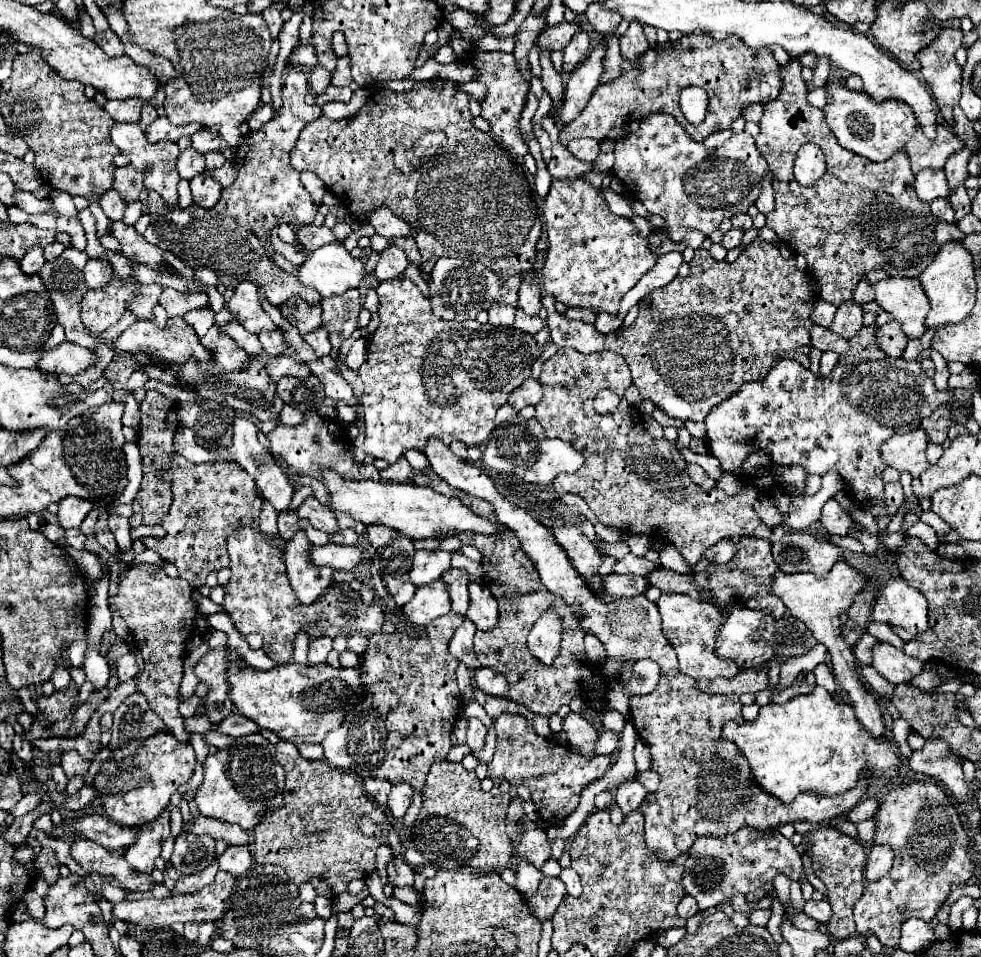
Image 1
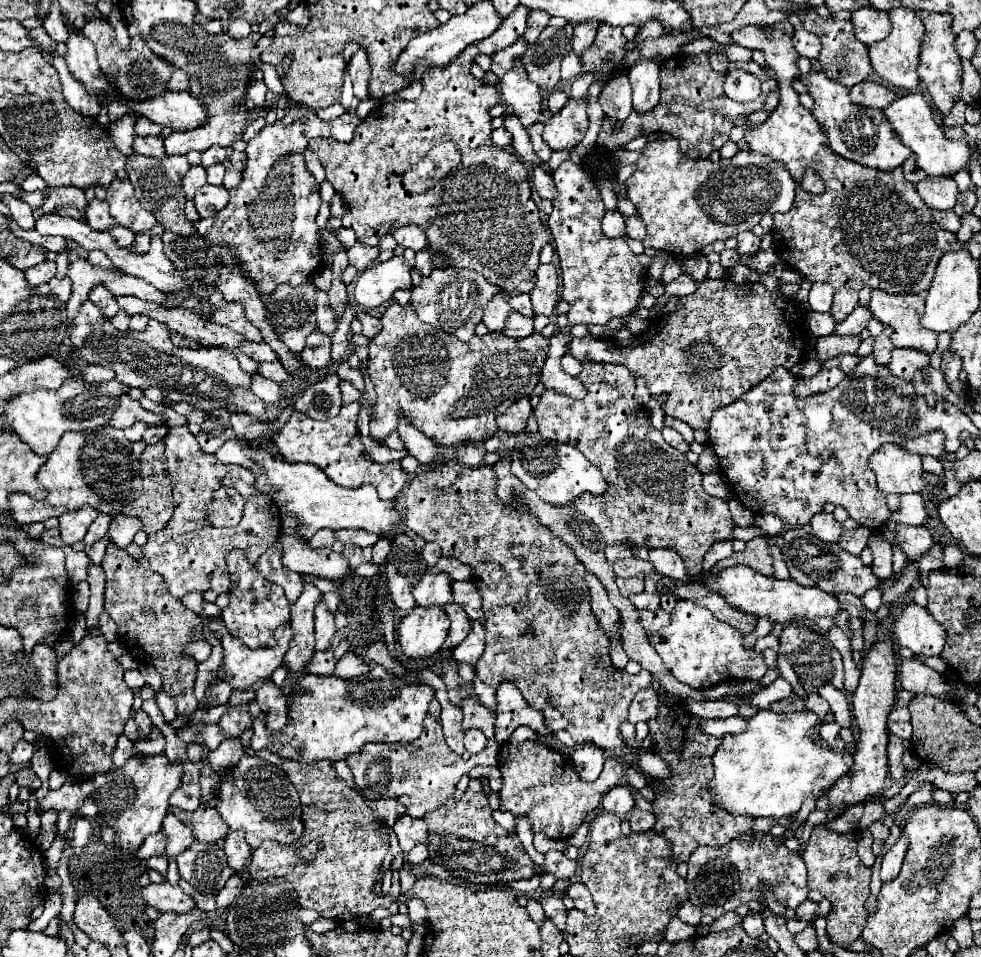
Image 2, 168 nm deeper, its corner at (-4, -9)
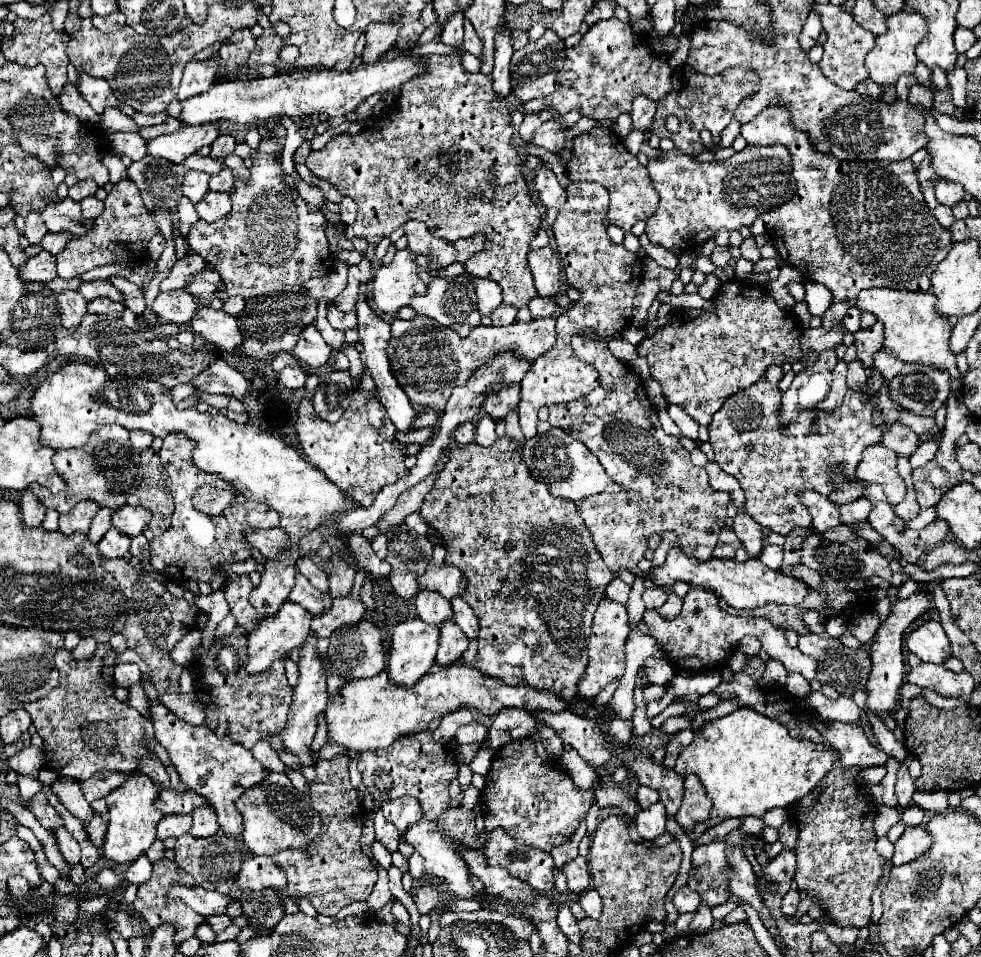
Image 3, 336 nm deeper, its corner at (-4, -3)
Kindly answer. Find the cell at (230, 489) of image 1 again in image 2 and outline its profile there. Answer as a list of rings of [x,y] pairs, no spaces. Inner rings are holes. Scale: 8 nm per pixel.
[[[186,426],[170,428],[164,444],[166,458],[170,458],[168,462],[172,462],[174,454],[174,478],[170,474],[170,480],[174,484],[174,514],[172,522],[168,522],[160,532],[148,538],[148,542],[142,546],[142,554],[150,562],[150,568],[162,574],[164,580],[168,580],[172,596],[182,598],[188,592],[206,590],[222,594],[230,588],[230,576],[224,556],[232,548],[244,548],[246,556],[254,564],[264,548],[268,548],[268,544],[272,544],[272,540],[276,540],[280,534],[280,510],[268,496],[264,496],[264,492],[256,488],[256,478],[250,470],[234,464],[224,466],[216,462],[214,456],[200,450],[196,438],[188,432]],[[222,486],[238,490],[238,494],[246,500],[244,516],[232,528],[216,528],[208,518],[214,492]]]

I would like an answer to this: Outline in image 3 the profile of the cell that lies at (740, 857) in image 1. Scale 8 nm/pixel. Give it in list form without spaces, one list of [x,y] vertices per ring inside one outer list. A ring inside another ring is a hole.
[[[734,830],[726,840],[714,840],[698,846],[692,852],[692,868],[688,872],[688,886],[700,894],[700,898],[708,906],[724,904],[728,900],[728,864],[726,864],[726,848],[736,844],[742,846],[744,832]]]

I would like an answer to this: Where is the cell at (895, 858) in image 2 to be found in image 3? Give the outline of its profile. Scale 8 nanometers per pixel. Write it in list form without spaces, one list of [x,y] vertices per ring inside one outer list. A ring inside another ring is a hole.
[[[922,826],[906,828],[906,832],[896,842],[896,852],[894,852],[892,864],[902,866],[902,864],[908,864],[908,862],[920,858],[930,848],[930,844],[932,844],[932,838],[926,828],[922,828]]]

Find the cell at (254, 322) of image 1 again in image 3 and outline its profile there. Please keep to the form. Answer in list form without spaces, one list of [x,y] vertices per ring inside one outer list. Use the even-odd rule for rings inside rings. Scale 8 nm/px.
[[[198,308],[192,320],[194,336],[200,336],[204,342],[212,344],[220,352],[232,352],[242,342],[242,332],[238,328],[238,320],[222,310],[214,308]]]

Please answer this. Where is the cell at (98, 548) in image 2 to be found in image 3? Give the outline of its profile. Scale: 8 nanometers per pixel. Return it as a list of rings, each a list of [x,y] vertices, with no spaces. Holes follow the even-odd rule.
[[[110,528],[108,534],[98,542],[98,548],[106,558],[124,558],[130,550],[130,536],[122,534],[118,528]]]

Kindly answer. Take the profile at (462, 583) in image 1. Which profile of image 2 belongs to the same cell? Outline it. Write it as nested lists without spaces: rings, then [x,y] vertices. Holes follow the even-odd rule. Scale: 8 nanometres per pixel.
[[[446,604],[444,606],[444,610],[448,612],[448,618],[450,618],[450,632],[448,632],[448,636],[446,636],[446,640],[444,640],[444,644],[442,644],[442,650],[448,650],[448,648],[454,648],[454,646],[458,646],[464,638],[466,638],[466,634],[470,632],[470,618],[468,618],[468,614],[464,612],[464,608],[460,608],[460,604]]]

